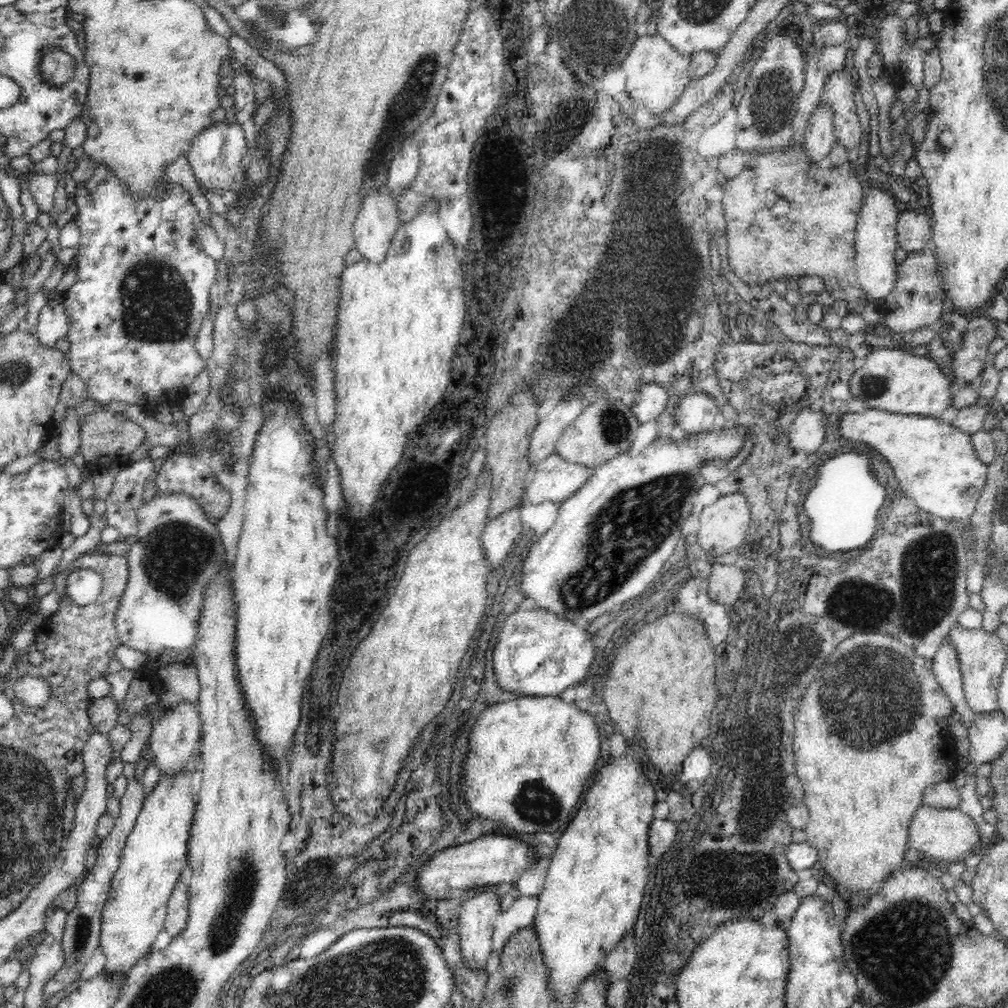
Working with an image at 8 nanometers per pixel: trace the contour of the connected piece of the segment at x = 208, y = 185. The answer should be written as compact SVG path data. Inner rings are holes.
M218 121L216 126L204 127L191 139L190 150L187 151L186 156L202 195L208 190L222 195L227 190L227 186L233 184L236 174L241 170L242 156L246 154L245 134L245 126Z

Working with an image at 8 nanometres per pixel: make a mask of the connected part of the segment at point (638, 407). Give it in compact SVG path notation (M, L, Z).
M657 382L640 384L630 406L639 424L657 420L667 406L668 391Z

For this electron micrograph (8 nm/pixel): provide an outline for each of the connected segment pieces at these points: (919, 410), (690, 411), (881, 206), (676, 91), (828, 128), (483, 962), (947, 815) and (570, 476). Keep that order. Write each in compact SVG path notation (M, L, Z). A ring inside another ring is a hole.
M880 349L866 355L864 365L855 370L850 378L850 392L854 398L864 401L870 408L892 414L918 415L939 418L952 404L951 382L940 371L938 364L924 356L914 355L904 349Z
M690 391L675 407L675 421L686 434L696 430L712 430L719 410L708 391Z
M872 188L861 207L862 216L857 222L856 234L856 265L859 285L870 300L877 303L886 298L895 284L895 268L899 265L894 259L897 244L898 208L896 196L884 192L882 188Z
M663 35L638 36L630 48L630 52L624 57L622 70L626 72L626 90L632 100L642 100L648 108L652 108L652 114L660 114L669 109L685 91L685 88L692 84L689 71L692 53L682 53L676 49Z
M820 106L808 118L803 146L811 162L827 160L828 154L837 142L834 134L834 117L833 106Z
M493 886L462 905L458 935L464 961L470 968L489 966L492 962L494 921L500 910L500 896L493 892Z
M920 805L909 826L909 848L920 850L923 856L938 858L947 865L962 861L976 852L984 841L978 834L976 823L969 815L958 809L935 809Z
M555 452L532 469L525 487L525 503L542 504L566 501L590 478L590 468L570 462Z

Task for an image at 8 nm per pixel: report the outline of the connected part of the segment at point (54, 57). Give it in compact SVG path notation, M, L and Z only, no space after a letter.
M60 48L43 49L40 62L42 77L50 83L66 83L76 66L74 57Z

